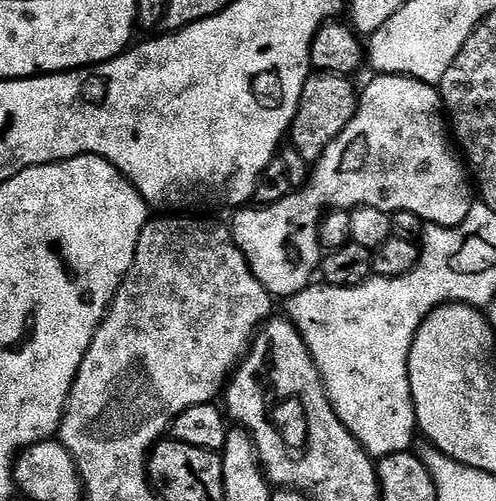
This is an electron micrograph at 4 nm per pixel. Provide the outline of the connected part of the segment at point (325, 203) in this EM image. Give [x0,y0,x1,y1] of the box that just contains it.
[232,74,475,298]

